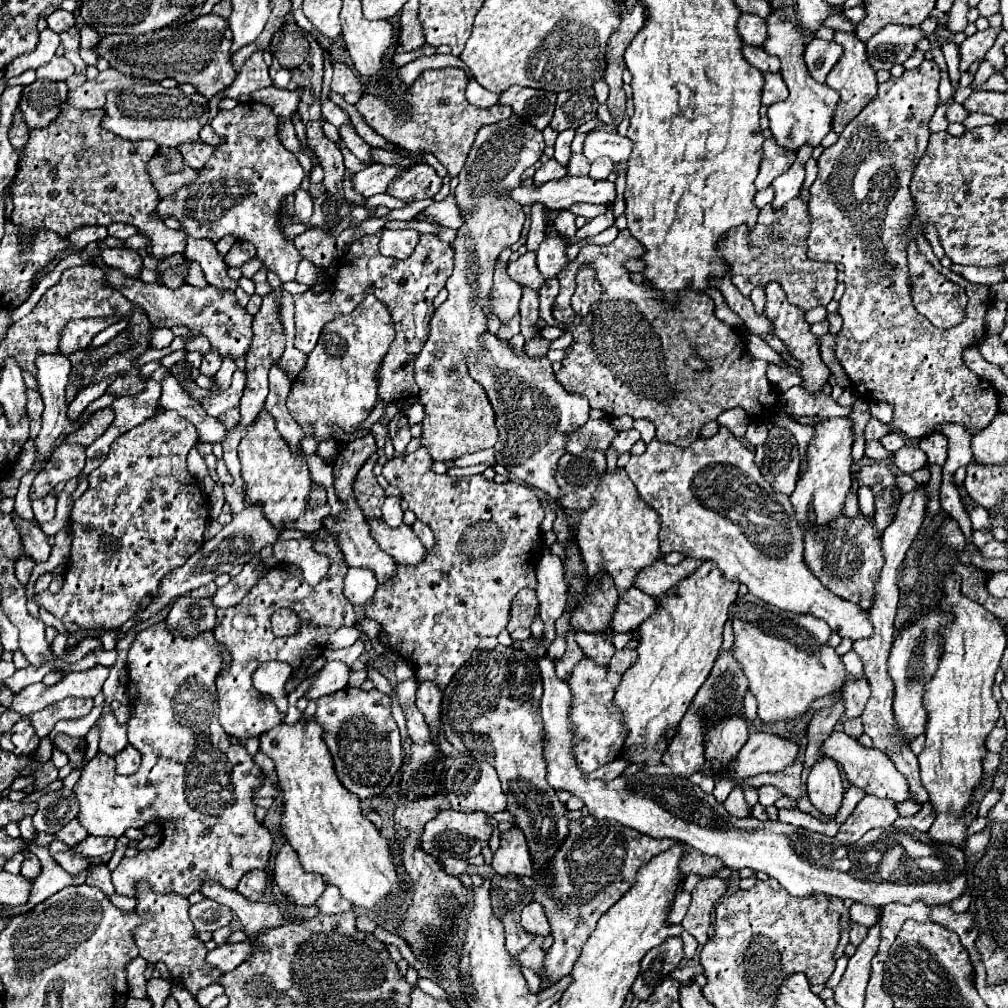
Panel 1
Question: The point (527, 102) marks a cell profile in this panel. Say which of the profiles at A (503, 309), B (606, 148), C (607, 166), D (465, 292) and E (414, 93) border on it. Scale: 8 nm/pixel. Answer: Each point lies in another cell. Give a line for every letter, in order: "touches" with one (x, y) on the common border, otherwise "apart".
A: apart
B: apart
C: apart
D: touches (528, 121)
E: touches (508, 105)

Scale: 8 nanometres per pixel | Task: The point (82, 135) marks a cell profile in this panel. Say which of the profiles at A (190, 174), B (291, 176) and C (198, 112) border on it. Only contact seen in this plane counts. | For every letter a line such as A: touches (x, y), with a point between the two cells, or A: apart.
A: touches (151, 177)
B: touches (156, 208)
C: touches (123, 137)

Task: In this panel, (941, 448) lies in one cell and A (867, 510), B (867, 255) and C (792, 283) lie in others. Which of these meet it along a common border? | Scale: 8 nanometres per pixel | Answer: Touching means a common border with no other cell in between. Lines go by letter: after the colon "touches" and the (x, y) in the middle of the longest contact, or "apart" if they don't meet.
A: apart
B: touches (928, 434)
C: apart

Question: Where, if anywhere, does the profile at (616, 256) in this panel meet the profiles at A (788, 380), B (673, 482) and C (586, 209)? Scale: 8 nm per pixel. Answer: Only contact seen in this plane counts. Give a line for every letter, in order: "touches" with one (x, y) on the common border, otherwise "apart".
A: touches (769, 380)
B: touches (676, 444)
C: apart

